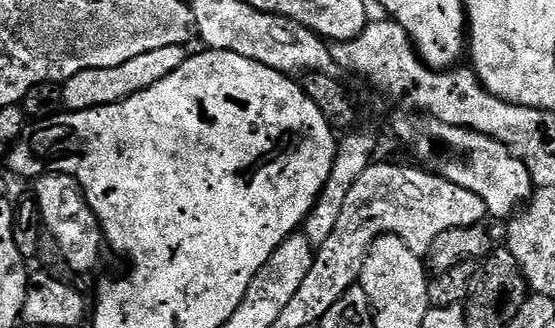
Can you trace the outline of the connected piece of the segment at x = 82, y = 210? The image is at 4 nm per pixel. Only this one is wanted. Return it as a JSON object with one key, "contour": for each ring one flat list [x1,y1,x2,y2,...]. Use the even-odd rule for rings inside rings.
{"contour":[[53,171,38,176,33,186,35,186,33,202,42,226,46,234,57,237,57,245,61,245,65,253,65,261,69,261,72,272,93,270,99,263,99,250,104,250,105,240,97,217,79,182,71,175,62,175,60,171]]}

